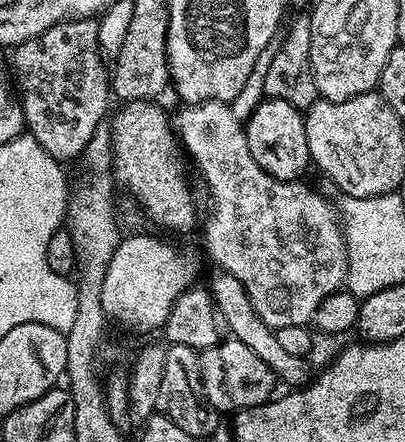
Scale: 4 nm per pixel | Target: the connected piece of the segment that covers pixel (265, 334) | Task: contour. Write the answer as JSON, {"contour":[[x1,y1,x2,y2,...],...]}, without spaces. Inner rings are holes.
{"contour":[[215,269,213,273,214,275,210,278,210,286,208,285,208,292,212,296,216,308,220,308,220,316,224,316,224,324,229,337,240,340,240,344,252,348,252,352,256,352,256,356,260,356,260,360,264,360,264,364,268,364,268,368,272,368,275,379,281,385,283,382,286,388,309,386,312,381,312,373,310,374,310,366,306,363,307,359,303,355,288,352,280,345,277,333,266,326,264,320,260,320,256,308,252,308,252,300,248,296,244,284,240,284,240,280,236,280,236,276,232,276,227,270]]}

